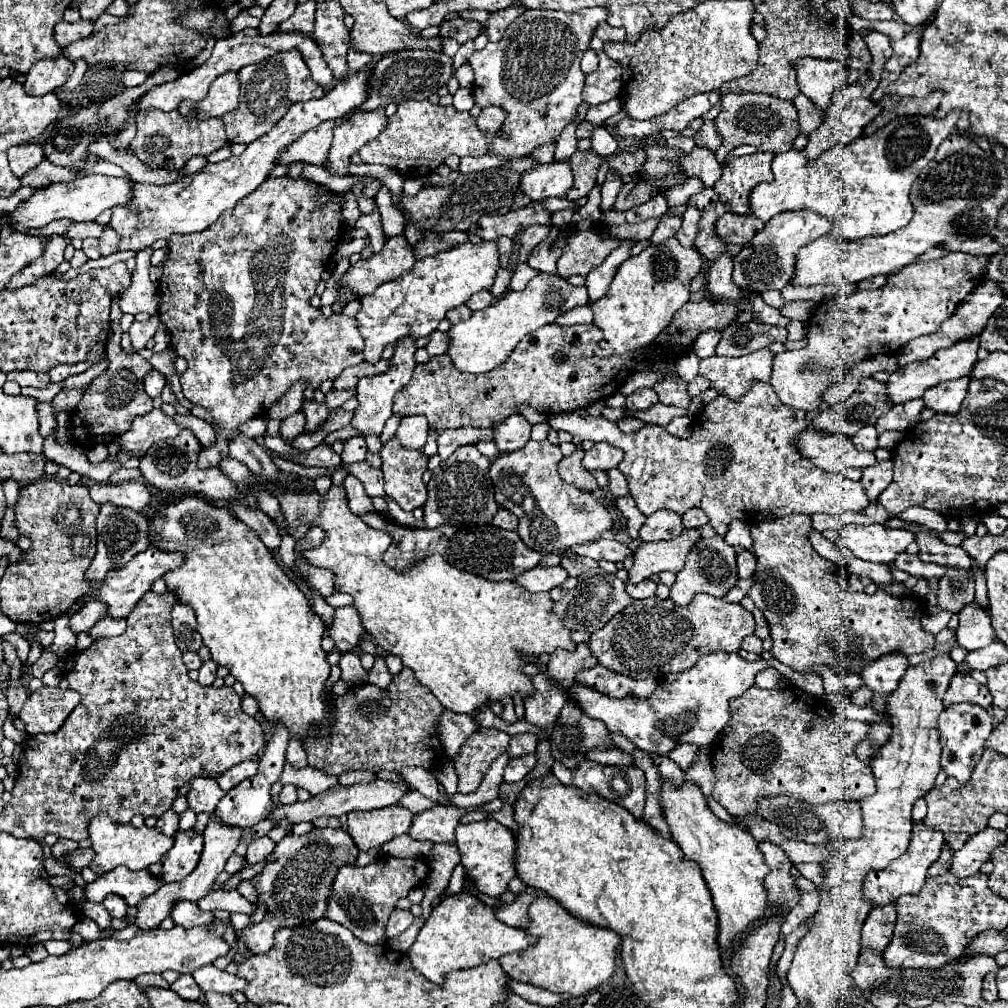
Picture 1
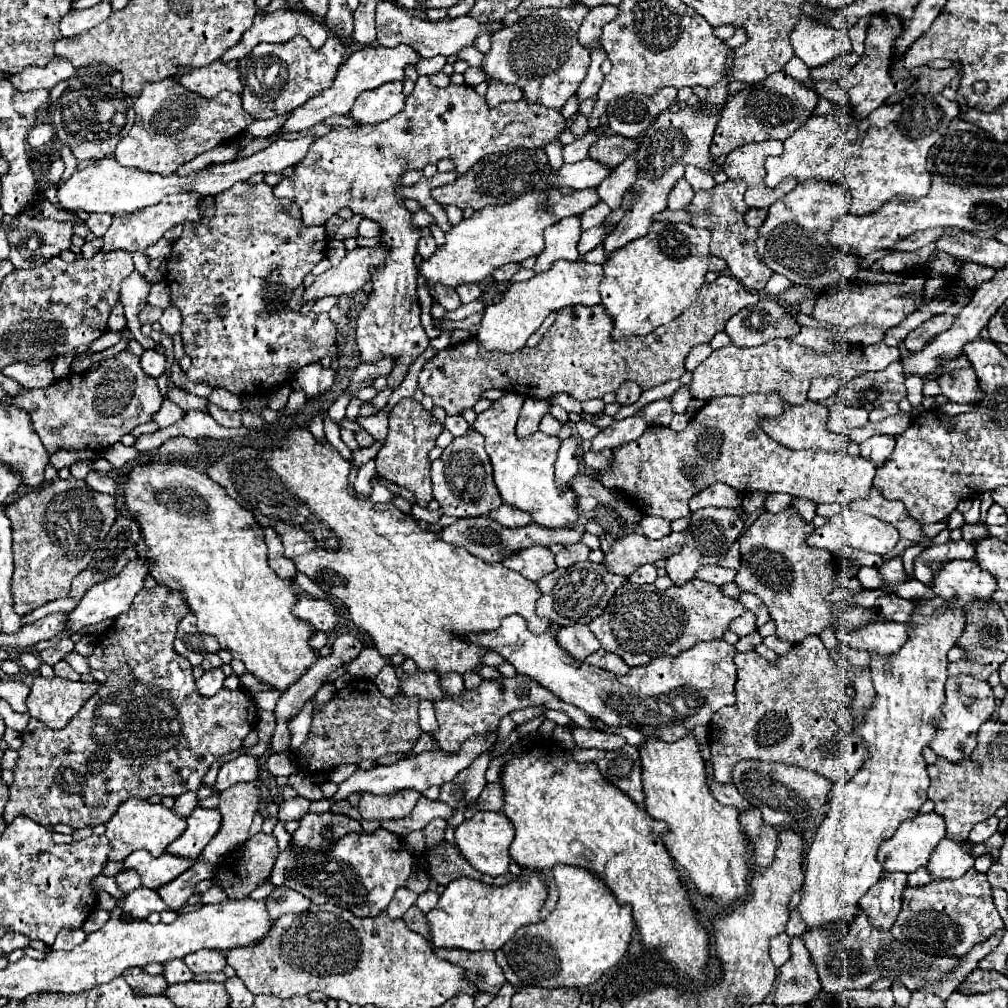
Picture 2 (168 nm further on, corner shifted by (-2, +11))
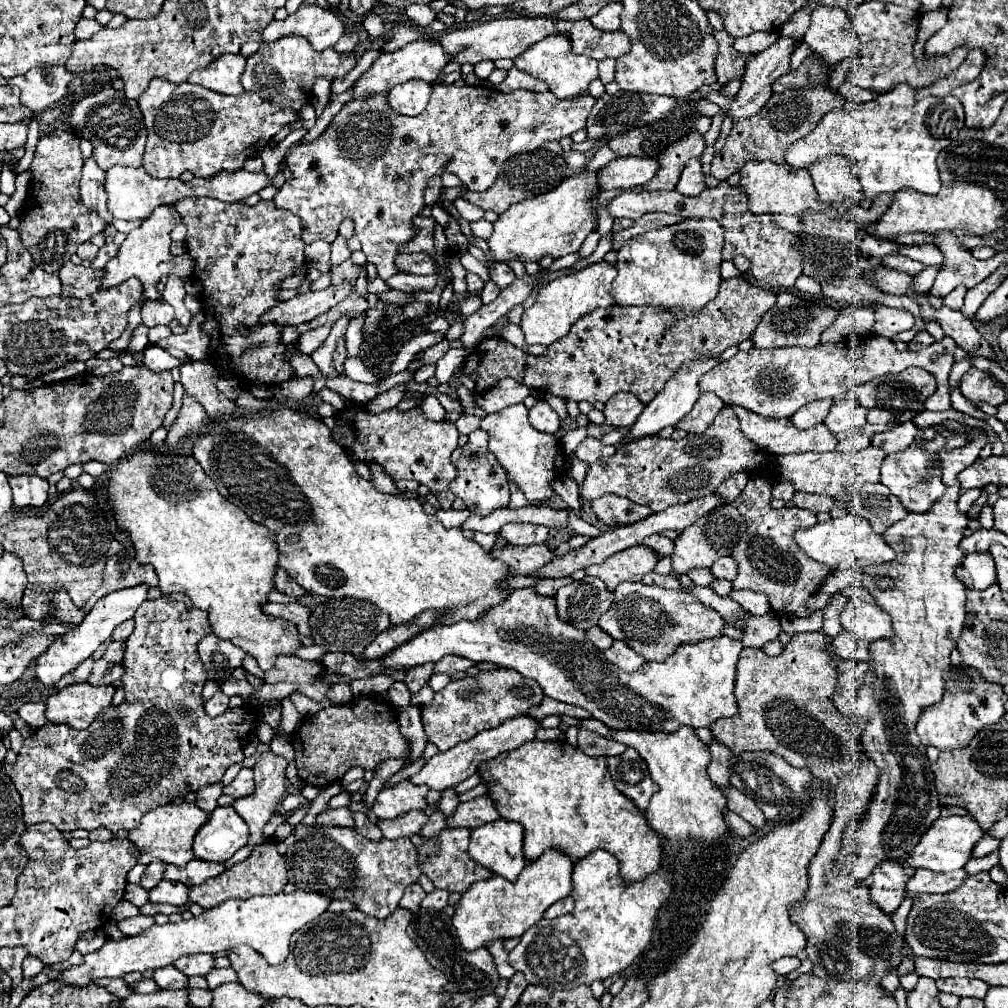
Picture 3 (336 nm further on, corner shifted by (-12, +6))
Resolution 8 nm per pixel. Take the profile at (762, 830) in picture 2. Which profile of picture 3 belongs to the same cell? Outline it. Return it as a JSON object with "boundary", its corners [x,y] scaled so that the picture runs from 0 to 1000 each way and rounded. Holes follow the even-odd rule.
{"boundary":[[[721,780],[721,782],[715,782],[715,786],[717,786],[717,788],[721,790],[721,794],[723,794],[723,804],[729,806],[729,808],[733,808],[735,812],[739,812],[747,821],[755,823],[755,821],[761,817],[757,806],[747,798],[745,792],[741,792],[739,788],[735,788],[731,782]]]}

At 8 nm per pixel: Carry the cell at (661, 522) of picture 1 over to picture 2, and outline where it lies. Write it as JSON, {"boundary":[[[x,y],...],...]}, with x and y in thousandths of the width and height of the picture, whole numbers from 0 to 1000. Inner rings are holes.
{"boundary":[[[638,511],[634,523],[636,523],[638,531],[644,533],[644,535],[658,535],[660,531],[666,529],[666,523],[664,523],[664,517],[662,515],[644,513],[644,511]]]}

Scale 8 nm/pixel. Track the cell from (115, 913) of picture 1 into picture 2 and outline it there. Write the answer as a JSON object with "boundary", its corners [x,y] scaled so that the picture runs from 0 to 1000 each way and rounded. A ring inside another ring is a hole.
{"boundary":[[[122,862],[114,872],[116,872],[116,878],[118,878],[124,886],[130,886],[132,882],[138,882],[138,880],[140,880],[140,870],[138,870],[136,864]]]}

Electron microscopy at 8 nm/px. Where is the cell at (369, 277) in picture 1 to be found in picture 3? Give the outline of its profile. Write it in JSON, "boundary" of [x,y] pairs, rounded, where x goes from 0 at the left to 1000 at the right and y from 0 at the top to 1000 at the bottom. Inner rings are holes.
{"boundary":[[[338,280],[336,284],[326,284],[316,290],[305,290],[295,296],[277,300],[265,312],[259,313],[259,319],[273,319],[273,321],[301,321],[309,319],[314,313],[322,312],[330,304],[334,304],[342,294],[350,290],[350,282]]]}

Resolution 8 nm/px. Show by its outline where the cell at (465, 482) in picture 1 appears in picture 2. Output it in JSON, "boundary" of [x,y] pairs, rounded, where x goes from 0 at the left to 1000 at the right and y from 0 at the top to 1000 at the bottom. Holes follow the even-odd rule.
{"boundary":[[[465,426],[463,432],[449,436],[449,439],[441,443],[439,451],[434,457],[430,457],[428,463],[430,493],[438,499],[438,507],[449,513],[485,511],[491,503],[499,499],[489,479],[487,467],[487,457],[479,443],[479,432],[475,432],[471,426]]]}

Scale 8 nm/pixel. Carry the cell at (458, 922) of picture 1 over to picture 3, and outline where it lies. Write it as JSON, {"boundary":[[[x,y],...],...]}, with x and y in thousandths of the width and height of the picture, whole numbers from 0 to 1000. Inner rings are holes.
{"boundary":[[[541,843],[531,855],[523,857],[511,875],[489,869],[487,873],[467,877],[451,897],[447,911],[457,938],[461,942],[473,942],[485,938],[489,933],[515,931],[539,911],[539,905],[547,897],[566,887],[566,865],[568,853],[564,853],[564,849],[555,843]]]}

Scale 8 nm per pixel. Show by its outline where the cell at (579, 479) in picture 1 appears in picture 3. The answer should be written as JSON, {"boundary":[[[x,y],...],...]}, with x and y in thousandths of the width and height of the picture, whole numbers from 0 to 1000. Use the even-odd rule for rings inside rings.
{"boundary":[[[600,490],[592,496],[586,498],[588,508],[594,512],[604,522],[620,522],[620,520],[630,520],[642,512],[648,510],[646,504],[636,502],[626,498],[624,494],[610,492],[610,490]]]}

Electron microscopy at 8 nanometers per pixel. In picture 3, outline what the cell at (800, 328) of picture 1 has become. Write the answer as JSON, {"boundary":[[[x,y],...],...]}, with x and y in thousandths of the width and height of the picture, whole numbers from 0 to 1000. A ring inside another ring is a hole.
{"boundary":[[[809,397],[807,401],[797,403],[785,417],[791,425],[803,425],[803,423],[818,417],[818,413],[822,411],[824,401],[826,401],[826,397]]]}

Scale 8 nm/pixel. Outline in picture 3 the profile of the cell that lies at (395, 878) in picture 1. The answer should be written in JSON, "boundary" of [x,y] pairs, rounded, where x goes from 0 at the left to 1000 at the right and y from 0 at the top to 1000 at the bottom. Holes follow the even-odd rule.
{"boundary":[[[293,819],[293,837],[287,839],[285,871],[297,883],[313,883],[326,893],[346,893],[364,909],[382,911],[394,899],[408,877],[418,869],[414,861],[414,841],[406,831],[370,835],[358,829],[352,821],[320,821],[320,819]]]}

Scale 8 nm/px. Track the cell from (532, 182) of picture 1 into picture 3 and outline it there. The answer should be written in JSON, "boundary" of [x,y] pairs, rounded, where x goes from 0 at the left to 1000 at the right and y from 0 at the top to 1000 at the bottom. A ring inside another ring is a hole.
{"boundary":[[[610,157],[592,171],[594,190],[610,187],[628,187],[646,179],[654,163],[648,157]]]}

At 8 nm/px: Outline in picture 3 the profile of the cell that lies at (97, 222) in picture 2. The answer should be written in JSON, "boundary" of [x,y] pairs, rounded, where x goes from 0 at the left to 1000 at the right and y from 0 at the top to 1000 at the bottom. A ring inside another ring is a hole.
{"boundary":[[[88,157],[82,165],[82,177],[80,177],[80,198],[90,209],[94,209],[98,215],[107,217],[105,210],[106,193],[102,190],[105,171],[100,169],[92,157]]]}

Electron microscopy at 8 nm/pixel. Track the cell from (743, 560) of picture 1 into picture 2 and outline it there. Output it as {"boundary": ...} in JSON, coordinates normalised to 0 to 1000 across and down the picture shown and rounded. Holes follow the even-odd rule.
{"boundary":[[[727,539],[725,541],[725,545],[723,545],[723,549],[713,557],[713,561],[715,563],[721,563],[721,564],[733,564],[733,561],[735,561],[735,553],[733,553],[733,541],[731,539]]]}

